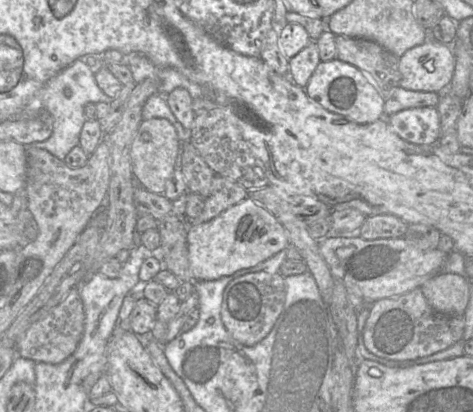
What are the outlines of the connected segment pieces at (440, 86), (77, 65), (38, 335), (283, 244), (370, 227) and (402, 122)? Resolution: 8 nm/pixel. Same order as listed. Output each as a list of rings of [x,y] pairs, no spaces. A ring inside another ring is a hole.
[[[429,39],[426,43],[409,49],[399,58],[400,87],[440,93],[449,87],[455,63],[453,45]]]
[[[84,59],[75,60],[52,77],[38,92],[36,102],[26,108],[31,111],[44,108],[54,119],[51,136],[45,141],[32,143],[31,146],[44,149],[58,159],[64,160],[69,151],[79,145],[81,129],[86,121],[85,105],[98,102],[110,104],[112,100],[96,83],[94,69]]]
[[[77,287],[73,288],[58,305],[43,318],[31,325],[17,344],[17,355],[33,360],[58,364],[68,358],[77,348],[84,332],[85,311]]]
[[[246,198],[211,221],[189,228],[188,260],[196,281],[217,280],[254,267],[290,246],[285,226],[262,205]]]
[[[392,214],[369,216],[362,224],[358,236],[365,240],[400,238],[410,224]]]
[[[435,107],[409,108],[386,119],[394,132],[407,142],[432,145],[439,140],[440,116]]]

